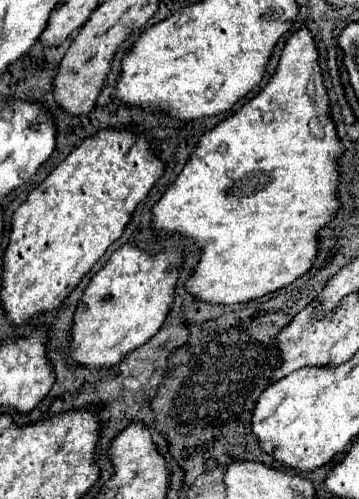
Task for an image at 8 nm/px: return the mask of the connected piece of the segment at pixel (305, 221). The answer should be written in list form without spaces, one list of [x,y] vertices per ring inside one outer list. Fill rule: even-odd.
[[[302,27],[302,29],[294,31],[288,37],[288,41],[284,43],[282,53],[280,53],[280,61],[278,61],[278,69],[270,77],[270,81],[260,89],[258,95],[248,99],[236,113],[232,113],[228,119],[224,119],[222,123],[218,123],[214,129],[206,131],[198,139],[194,151],[190,153],[190,159],[184,165],[184,171],[178,175],[178,179],[172,183],[172,187],[166,189],[162,199],[152,207],[152,231],[156,237],[180,233],[182,237],[188,237],[198,247],[198,263],[196,263],[192,275],[188,277],[188,281],[184,285],[186,291],[202,303],[234,305],[234,303],[248,303],[248,301],[254,301],[254,299],[264,297],[268,293],[274,293],[276,289],[286,287],[294,279],[302,277],[312,267],[314,257],[316,257],[316,249],[318,249],[316,231],[320,227],[324,227],[330,221],[332,213],[338,209],[338,201],[336,201],[336,185],[338,185],[336,157],[340,153],[342,153],[342,145],[338,143],[334,123],[330,119],[328,95],[326,95],[326,87],[324,87],[320,67],[318,67],[318,51],[316,51],[316,45],[314,45],[310,31],[306,27]]]

